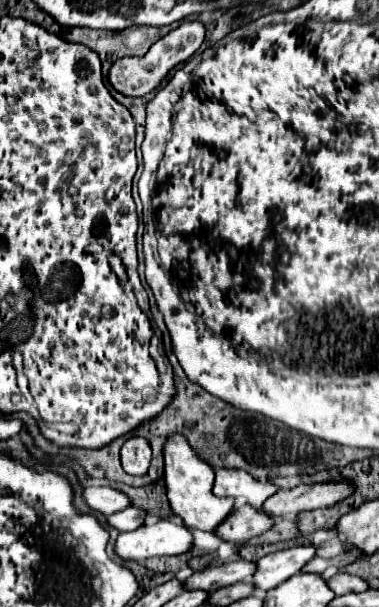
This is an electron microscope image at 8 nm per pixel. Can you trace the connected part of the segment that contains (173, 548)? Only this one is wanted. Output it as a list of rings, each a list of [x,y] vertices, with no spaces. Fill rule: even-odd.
[[[168,519],[154,525],[142,525],[134,531],[120,533],[116,541],[116,553],[122,559],[148,559],[156,555],[182,555],[194,547],[192,533]]]

